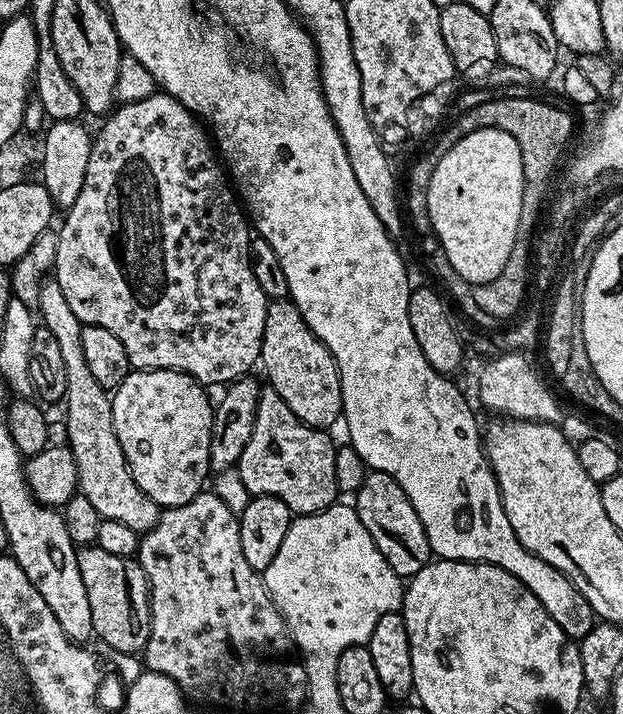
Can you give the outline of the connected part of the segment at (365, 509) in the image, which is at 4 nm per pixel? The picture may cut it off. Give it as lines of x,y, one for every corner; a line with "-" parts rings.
369,471
362,486
354,494
354,507
358,518
362,518
362,526
370,530
374,546
382,550
382,558
390,562
390,566
401,578
416,576
418,570
432,563
434,559
432,547
426,538
426,530
418,518
418,510
414,510
402,486
398,486
398,482
390,474

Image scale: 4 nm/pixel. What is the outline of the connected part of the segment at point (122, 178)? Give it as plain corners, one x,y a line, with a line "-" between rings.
159,90
150,98
142,98
140,102
121,103
101,124
104,125
101,126
100,133
92,136
92,149
90,160
86,162
86,182
82,182
82,194
78,194
78,202
67,209
65,216
68,217
65,218
64,225
58,228
56,238
54,278
58,286
62,286
62,294
66,294
66,303
70,310
74,310
81,324
93,324
110,330
110,334
114,334
114,338
122,342
122,347
126,349
126,358
133,369
172,368
185,372
204,386
227,386
233,380
249,375
260,359
266,310
270,301
254,278
248,253
254,239
249,217
237,193
230,187
229,177
218,159
217,149
205,125
190,110
186,110
182,102

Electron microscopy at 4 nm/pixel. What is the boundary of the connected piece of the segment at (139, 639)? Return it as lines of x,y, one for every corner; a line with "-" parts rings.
84,546
78,552
78,566
90,598
92,631
95,639
105,640
114,651
143,653
150,638
152,611
148,605
148,579
135,559
106,554
98,546

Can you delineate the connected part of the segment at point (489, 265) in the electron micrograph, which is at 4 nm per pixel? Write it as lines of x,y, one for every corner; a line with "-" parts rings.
483,128
466,134
466,138
454,142
454,146
442,154
441,161
434,168
429,186
431,231
438,241
439,251
446,254
449,268
458,270
458,274
473,286
498,278
498,274
502,274
502,266
506,266
510,258
522,214
523,186
522,154
518,150
518,142
514,142
506,130
497,128

